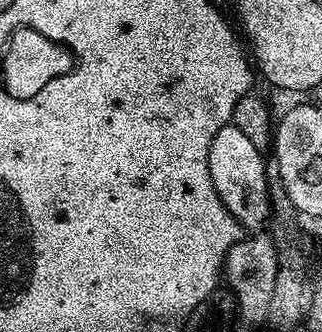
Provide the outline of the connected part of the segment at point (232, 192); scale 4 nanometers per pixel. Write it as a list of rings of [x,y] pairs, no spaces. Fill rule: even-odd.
[[[233,124],[220,128],[220,132],[212,136],[212,148],[208,148],[208,172],[212,176],[212,184],[216,184],[216,196],[220,196],[224,208],[228,208],[228,212],[232,212],[232,216],[237,222],[241,222],[247,231],[264,225],[272,214],[270,187],[266,180],[268,162],[262,158],[265,158],[263,151],[258,150],[256,144],[252,144],[252,140],[248,140],[248,136],[244,136],[244,132],[240,132],[240,128]]]

